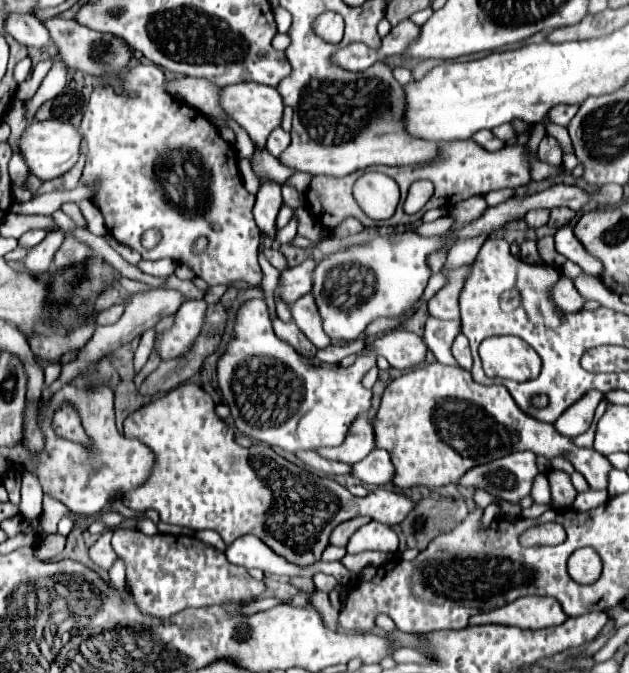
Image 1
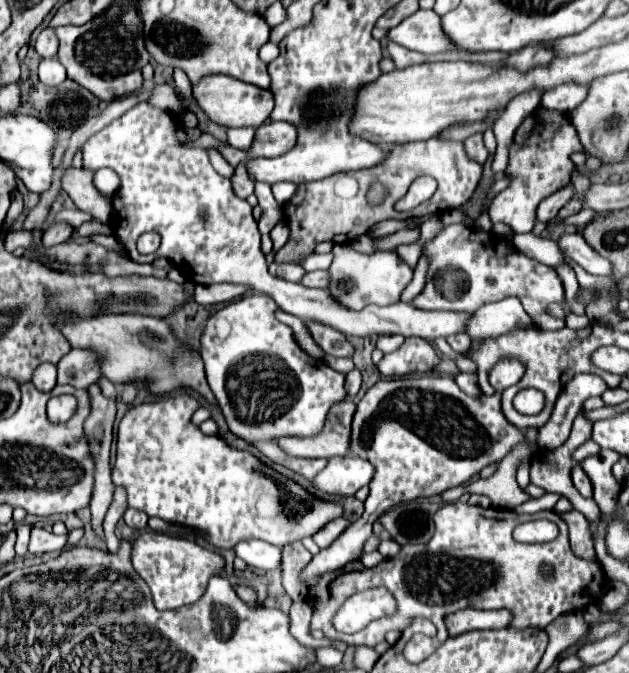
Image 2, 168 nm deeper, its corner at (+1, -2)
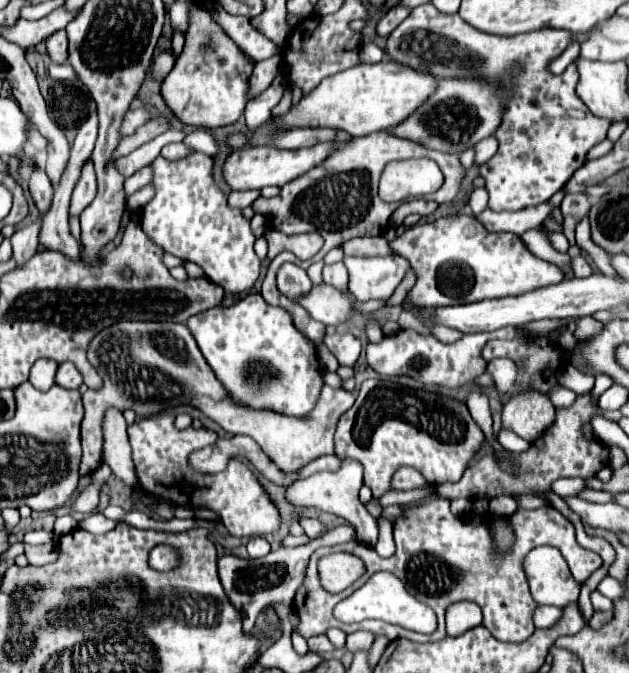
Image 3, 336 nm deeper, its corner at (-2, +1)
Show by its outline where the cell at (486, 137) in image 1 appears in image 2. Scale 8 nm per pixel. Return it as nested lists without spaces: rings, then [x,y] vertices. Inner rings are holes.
[[[472,134],[470,138],[466,138],[464,140],[464,148],[466,148],[466,154],[470,158],[474,158],[476,162],[480,162],[480,164],[484,164],[488,160],[488,156],[490,156],[488,150],[486,150],[486,146],[484,146],[482,134]]]

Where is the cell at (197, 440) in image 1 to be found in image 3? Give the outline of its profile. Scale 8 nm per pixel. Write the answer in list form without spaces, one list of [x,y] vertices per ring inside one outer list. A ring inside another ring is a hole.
[[[159,413],[153,417],[143,417],[139,421],[135,421],[135,425],[131,425],[129,431],[129,443],[133,449],[133,463],[135,463],[135,471],[139,477],[139,483],[143,487],[143,491],[147,491],[153,497],[159,499],[167,499],[175,505],[185,505],[185,507],[211,507],[213,511],[217,511],[221,515],[223,525],[227,527],[227,531],[231,535],[237,537],[245,537],[245,535],[263,535],[263,533],[271,533],[279,527],[279,513],[275,511],[275,507],[269,501],[269,495],[265,493],[265,489],[257,483],[257,477],[247,469],[245,463],[241,463],[239,459],[231,459],[227,469],[223,473],[197,473],[191,471],[191,467],[187,465],[187,457],[191,451],[203,449],[207,445],[213,445],[218,436],[209,429],[183,429],[177,431],[173,427],[175,417],[167,415],[167,413]]]

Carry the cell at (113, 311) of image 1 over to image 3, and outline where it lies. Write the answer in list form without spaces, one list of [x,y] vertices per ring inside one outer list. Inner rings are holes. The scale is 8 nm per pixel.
[[[121,321],[103,329],[87,349],[89,363],[103,379],[101,389],[87,389],[83,395],[85,419],[81,425],[83,459],[79,473],[91,475],[101,467],[103,453],[103,417],[105,411],[115,407],[117,411],[133,409],[141,417],[157,415],[175,405],[193,405],[209,419],[221,425],[231,435],[249,435],[271,457],[271,461],[283,471],[299,471],[313,459],[333,453],[333,433],[339,417],[355,403],[353,393],[345,389],[333,389],[325,385],[321,389],[315,409],[307,417],[283,417],[269,409],[247,409],[227,397],[223,385],[209,369],[195,339],[183,323],[159,323],[159,321]]]

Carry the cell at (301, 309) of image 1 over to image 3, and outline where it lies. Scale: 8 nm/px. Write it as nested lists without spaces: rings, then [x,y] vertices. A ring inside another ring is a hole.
[[[327,335],[325,337],[325,345],[331,349],[331,353],[335,355],[335,359],[339,361],[339,365],[343,367],[353,367],[363,345],[359,343],[359,339],[355,339],[353,335]]]

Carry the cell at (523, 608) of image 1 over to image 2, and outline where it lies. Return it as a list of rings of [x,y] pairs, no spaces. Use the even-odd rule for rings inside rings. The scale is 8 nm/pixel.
[[[464,608],[456,614],[450,614],[446,618],[450,636],[464,634],[468,630],[496,630],[496,628],[508,628],[512,622],[512,612],[508,610],[474,610]]]

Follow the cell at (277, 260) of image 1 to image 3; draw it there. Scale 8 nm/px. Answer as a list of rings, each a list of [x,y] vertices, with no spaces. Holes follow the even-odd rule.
[[[285,263],[277,273],[277,287],[285,297],[295,299],[295,297],[303,297],[303,293],[311,291],[311,279],[307,277],[307,273],[301,267],[297,267],[293,263]]]

